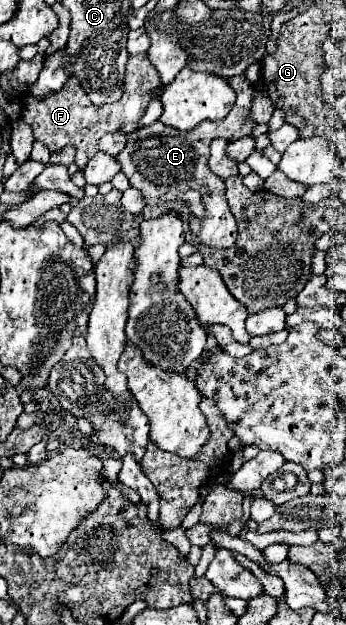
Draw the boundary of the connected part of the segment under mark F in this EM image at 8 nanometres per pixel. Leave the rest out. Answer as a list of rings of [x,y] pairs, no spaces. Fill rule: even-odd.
[[[146,53],[142,55],[134,55],[128,59],[126,65],[126,81],[124,81],[124,97],[114,103],[114,105],[104,105],[104,107],[96,107],[88,101],[82,85],[78,83],[76,77],[68,79],[68,83],[64,85],[62,91],[38,101],[34,97],[30,99],[20,99],[22,107],[22,121],[26,121],[28,125],[32,125],[34,129],[34,139],[42,141],[52,153],[60,151],[66,145],[76,147],[76,165],[80,169],[86,167],[86,163],[94,157],[94,153],[98,151],[98,141],[102,135],[106,133],[132,133],[138,127],[138,121],[142,117],[142,113],[146,111],[148,103],[156,97],[152,91],[160,87],[160,75],[154,69],[154,65],[148,61]]]

